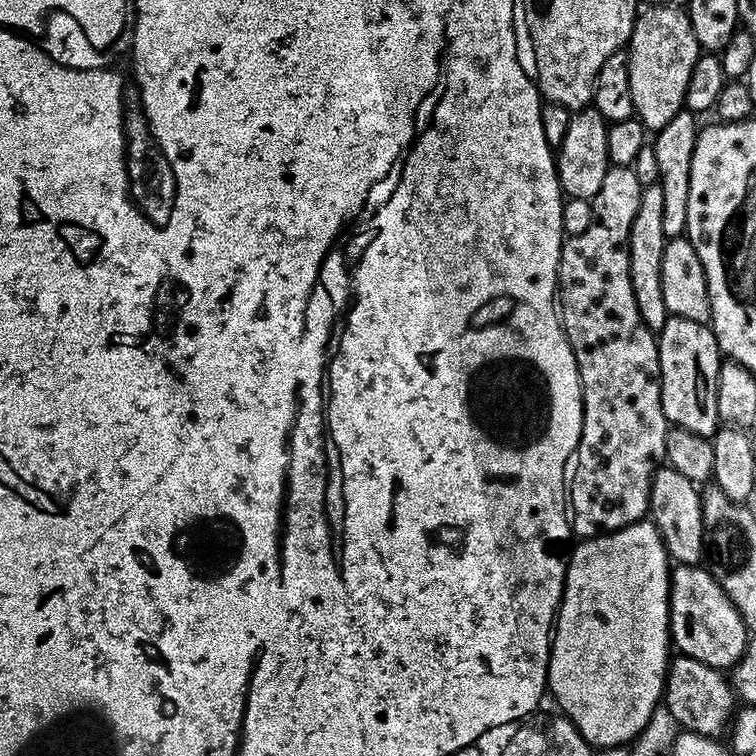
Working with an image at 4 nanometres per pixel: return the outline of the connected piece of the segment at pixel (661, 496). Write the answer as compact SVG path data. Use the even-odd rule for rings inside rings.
M660 466L652 477L652 502L650 519L660 531L660 537L668 547L669 557L680 566L696 566L706 556L704 515L700 505L702 492L686 474L678 474L671 466Z

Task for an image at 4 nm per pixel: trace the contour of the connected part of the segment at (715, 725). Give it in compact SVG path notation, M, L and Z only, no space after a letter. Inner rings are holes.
M677 655L668 667L666 691L662 700L666 708L668 704L669 714L681 724L681 729L713 738L719 737L719 732L727 724L729 727L733 723L738 708L738 697L729 677L721 669L682 655Z

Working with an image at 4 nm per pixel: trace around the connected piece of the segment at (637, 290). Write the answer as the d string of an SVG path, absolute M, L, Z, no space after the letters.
M659 182L647 185L641 191L638 214L634 214L634 226L630 226L630 282L634 286L634 302L638 302L638 314L652 333L658 334L669 318L666 298L662 298L662 254L670 237L662 230L662 186Z

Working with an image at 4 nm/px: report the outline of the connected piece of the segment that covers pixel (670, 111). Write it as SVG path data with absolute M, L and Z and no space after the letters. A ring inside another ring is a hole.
M660 4L645 12L643 9L637 15L636 24L632 27L632 39L626 48L635 119L642 121L649 133L655 134L684 108L690 70L694 70L694 62L702 54L700 43L694 38L692 23L683 7L667 8Z

